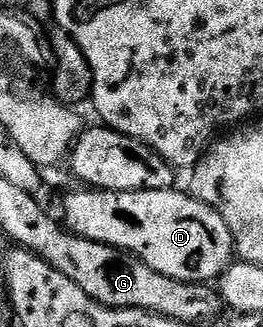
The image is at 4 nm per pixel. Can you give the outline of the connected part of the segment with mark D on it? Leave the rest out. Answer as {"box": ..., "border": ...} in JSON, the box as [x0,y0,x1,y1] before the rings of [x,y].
{"box":[62,187,236,282],"border":[[[175,187],[141,192],[86,189],[68,193],[62,198],[62,220],[79,237],[132,253],[158,274],[181,282],[214,282],[236,258],[232,232],[215,208],[184,190],[177,190]]]}

